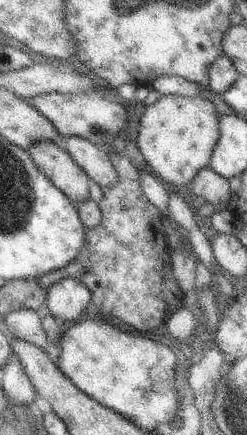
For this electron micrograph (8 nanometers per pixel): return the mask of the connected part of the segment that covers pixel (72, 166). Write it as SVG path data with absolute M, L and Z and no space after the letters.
M42 140L32 144L27 151L36 168L51 180L56 188L62 190L74 205L78 206L80 202L88 200L91 178L62 144Z

